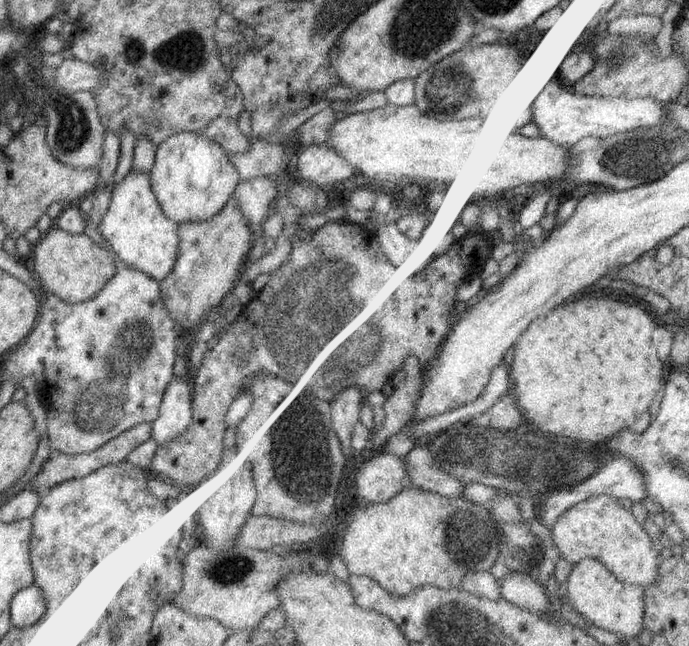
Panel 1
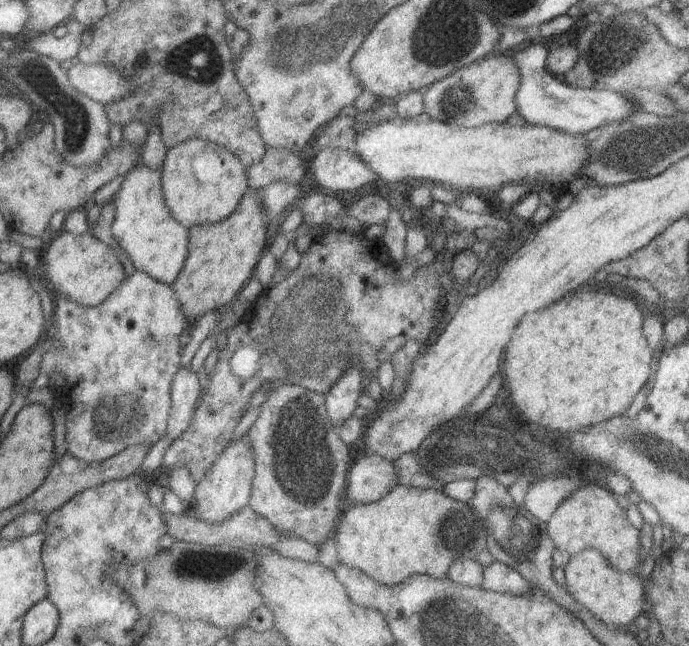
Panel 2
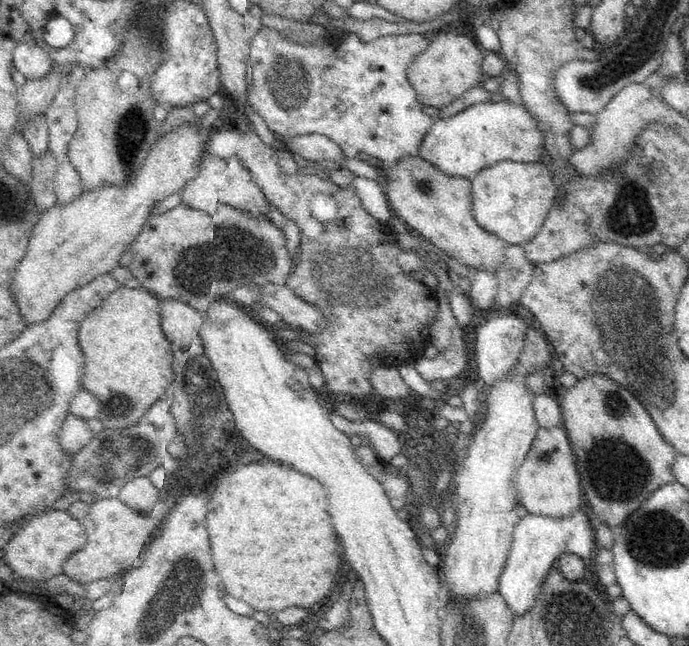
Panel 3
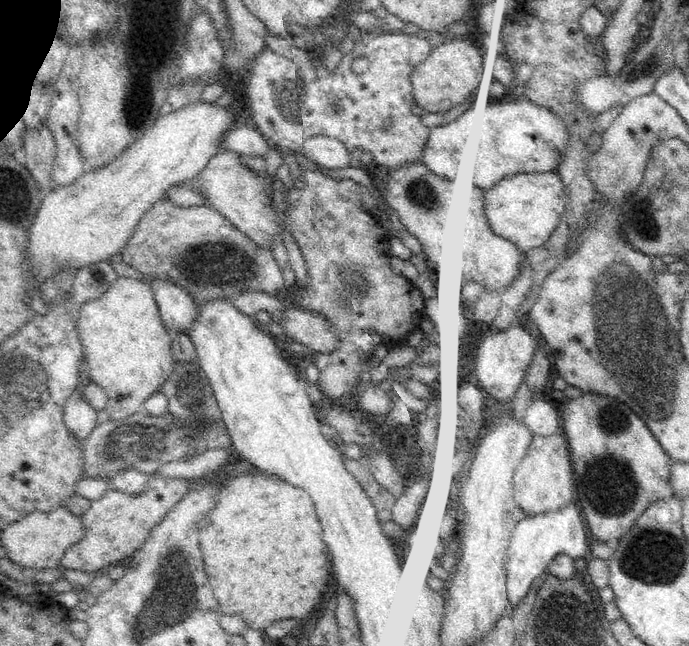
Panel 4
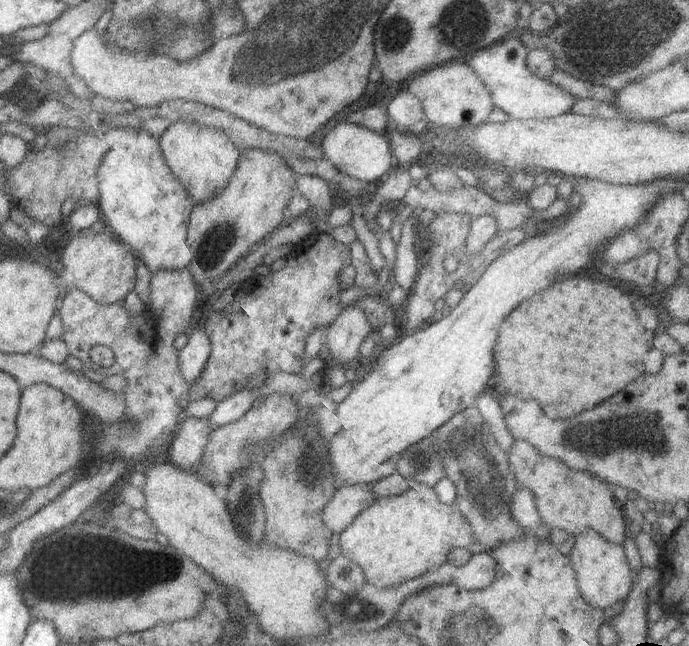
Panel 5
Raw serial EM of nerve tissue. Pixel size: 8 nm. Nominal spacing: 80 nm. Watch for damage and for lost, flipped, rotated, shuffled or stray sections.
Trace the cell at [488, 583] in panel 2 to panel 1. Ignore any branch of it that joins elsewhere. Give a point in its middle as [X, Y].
[523, 591]

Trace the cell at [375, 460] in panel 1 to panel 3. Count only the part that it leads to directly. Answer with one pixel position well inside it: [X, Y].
[183, 325]

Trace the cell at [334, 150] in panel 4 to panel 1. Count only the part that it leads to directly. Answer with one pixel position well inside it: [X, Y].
[175, 412]

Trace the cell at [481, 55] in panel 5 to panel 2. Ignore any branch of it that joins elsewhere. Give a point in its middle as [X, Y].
[544, 100]

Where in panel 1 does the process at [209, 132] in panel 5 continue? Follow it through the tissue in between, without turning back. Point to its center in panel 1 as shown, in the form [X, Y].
[192, 179]

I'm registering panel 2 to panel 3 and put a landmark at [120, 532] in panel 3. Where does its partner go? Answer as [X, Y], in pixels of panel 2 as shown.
[579, 510]

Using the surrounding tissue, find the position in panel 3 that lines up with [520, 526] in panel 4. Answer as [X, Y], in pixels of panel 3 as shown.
[523, 519]

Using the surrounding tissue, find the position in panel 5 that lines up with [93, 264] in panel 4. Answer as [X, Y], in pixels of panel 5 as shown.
[333, 581]

